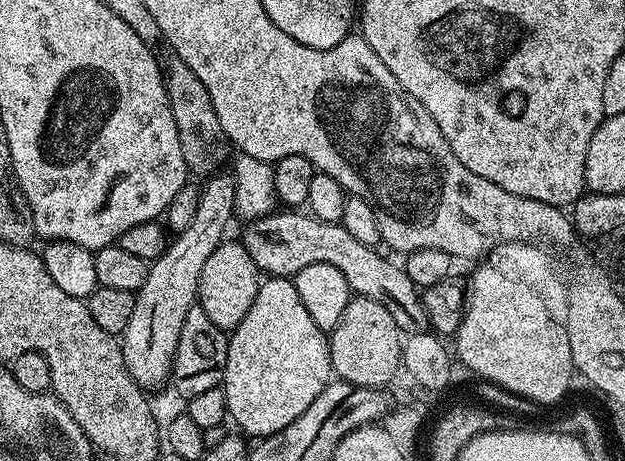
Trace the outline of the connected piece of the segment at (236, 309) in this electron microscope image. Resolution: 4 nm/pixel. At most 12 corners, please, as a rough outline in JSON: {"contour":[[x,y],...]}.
{"contour":[[243,241],[206,260],[198,304],[235,331],[262,281]]}

